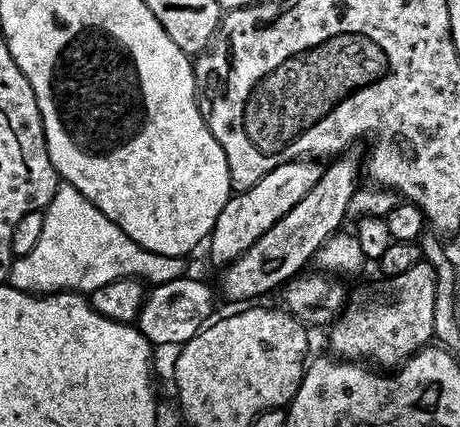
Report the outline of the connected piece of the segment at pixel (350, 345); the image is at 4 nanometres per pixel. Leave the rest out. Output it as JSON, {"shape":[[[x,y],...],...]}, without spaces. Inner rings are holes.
{"shape":[[[421,260],[411,270],[389,277],[384,283],[384,294],[374,294],[366,302],[363,302],[362,295],[358,294],[355,298],[353,295],[353,301],[329,327],[329,351],[339,359],[376,362],[396,368],[433,341],[437,284],[435,268]]]}

